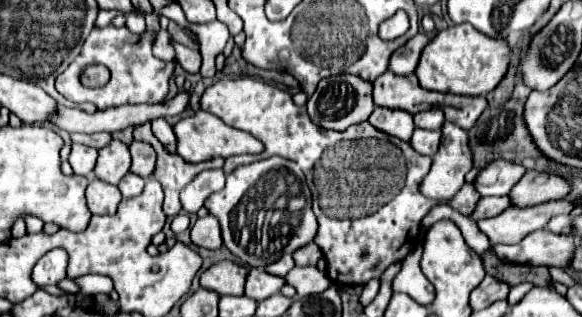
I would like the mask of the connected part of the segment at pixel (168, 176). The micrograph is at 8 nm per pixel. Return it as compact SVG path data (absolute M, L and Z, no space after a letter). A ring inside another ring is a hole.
M142 124L138 128L134 128L134 138L136 140L144 140L148 144L152 144L158 152L158 162L156 162L156 170L154 170L154 178L162 184L164 188L164 212L166 216L176 216L182 210L180 204L180 190L190 184L194 180L194 176L198 176L202 170L210 170L210 168L222 168L224 166L224 158L214 158L208 162L200 162L200 164L190 164L184 162L180 156L172 156L168 154L162 144L156 140L156 136L150 130L150 124Z

